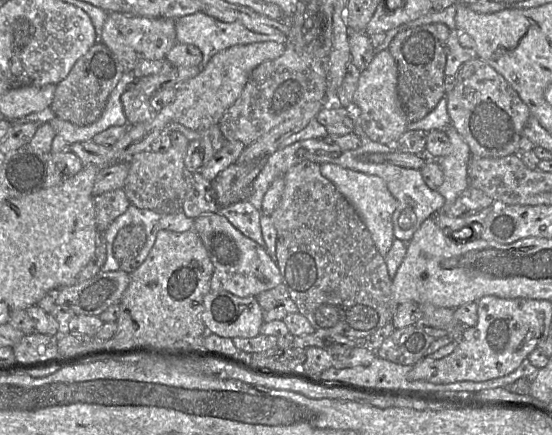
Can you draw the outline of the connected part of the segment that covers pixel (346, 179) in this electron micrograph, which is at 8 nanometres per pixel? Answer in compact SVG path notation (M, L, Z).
M332 163L321 164L320 172L336 186L338 191L352 205L367 227L376 249L380 255L385 257L395 239L392 215L397 208L397 201L389 192L384 180L375 175L346 169Z

